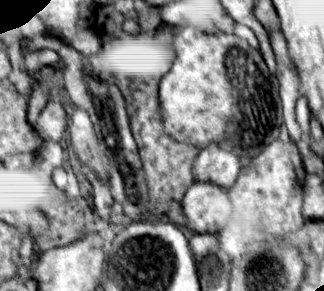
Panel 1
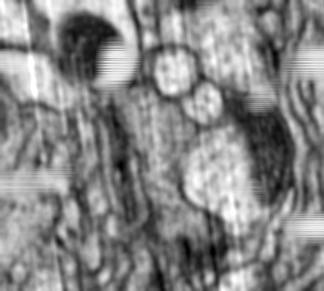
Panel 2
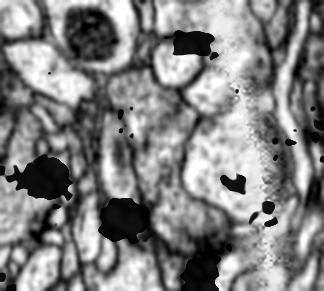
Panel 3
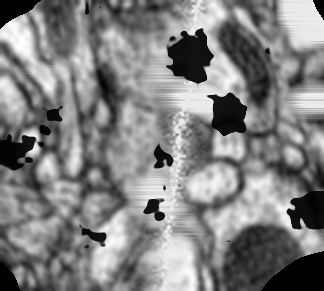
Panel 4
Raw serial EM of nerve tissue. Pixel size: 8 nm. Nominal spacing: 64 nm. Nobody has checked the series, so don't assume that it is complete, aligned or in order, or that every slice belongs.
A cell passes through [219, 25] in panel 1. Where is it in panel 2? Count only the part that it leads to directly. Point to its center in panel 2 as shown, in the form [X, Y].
[267, 253]

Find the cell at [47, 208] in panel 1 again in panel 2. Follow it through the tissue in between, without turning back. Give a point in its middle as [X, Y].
[55, 125]

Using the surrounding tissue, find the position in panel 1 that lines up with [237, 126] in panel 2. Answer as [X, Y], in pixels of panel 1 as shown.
[238, 127]

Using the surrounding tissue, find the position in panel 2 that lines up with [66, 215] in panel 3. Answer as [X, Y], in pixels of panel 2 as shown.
[68, 227]

